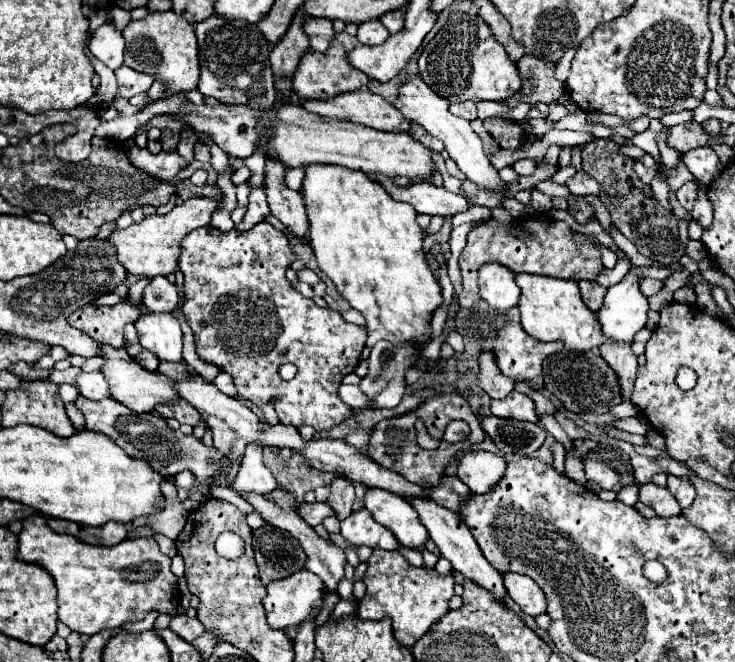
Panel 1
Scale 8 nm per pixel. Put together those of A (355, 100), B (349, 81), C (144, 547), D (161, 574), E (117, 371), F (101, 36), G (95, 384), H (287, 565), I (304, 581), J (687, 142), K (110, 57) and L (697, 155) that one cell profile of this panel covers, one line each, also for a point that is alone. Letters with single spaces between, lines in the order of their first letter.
A
B
C D
E
F K
G
H
I
J
L

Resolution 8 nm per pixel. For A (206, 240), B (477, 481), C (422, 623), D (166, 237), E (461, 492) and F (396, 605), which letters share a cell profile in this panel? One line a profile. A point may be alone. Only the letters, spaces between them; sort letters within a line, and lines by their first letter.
A
B
C F
D
E

